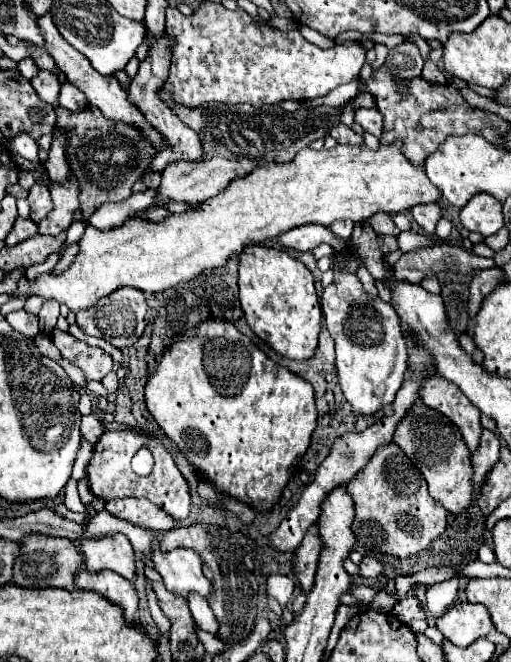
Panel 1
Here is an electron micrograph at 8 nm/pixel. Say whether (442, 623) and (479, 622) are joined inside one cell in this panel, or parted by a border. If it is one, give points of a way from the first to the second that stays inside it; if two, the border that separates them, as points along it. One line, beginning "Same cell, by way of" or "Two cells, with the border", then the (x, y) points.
Same cell, by way of (461, 629)

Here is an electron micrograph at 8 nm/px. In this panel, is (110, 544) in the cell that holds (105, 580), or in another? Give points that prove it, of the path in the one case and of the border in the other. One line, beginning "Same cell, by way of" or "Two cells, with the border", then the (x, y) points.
Two cells, with the border (84, 568), (89, 571), (110, 569), (122, 575), (125, 579), (134, 582)

